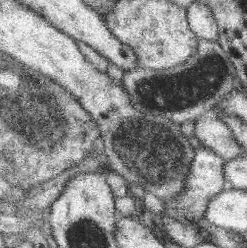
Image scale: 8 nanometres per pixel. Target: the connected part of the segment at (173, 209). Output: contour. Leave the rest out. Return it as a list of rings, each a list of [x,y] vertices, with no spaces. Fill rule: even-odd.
[[[198,147],[196,157],[194,157],[193,170],[190,176],[186,178],[185,192],[180,194],[179,198],[168,202],[163,202],[165,217],[172,218],[174,221],[192,227],[203,222],[202,215],[206,213],[208,204],[224,192],[229,187],[229,181],[226,180],[226,162],[223,156],[218,156],[212,149]]]

